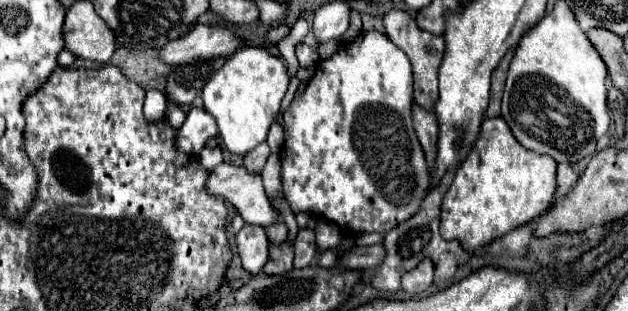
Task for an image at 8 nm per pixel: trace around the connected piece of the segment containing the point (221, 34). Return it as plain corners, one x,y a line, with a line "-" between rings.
196,25
188,35
176,41
168,41
168,45
160,51
160,61
168,67
190,65
232,53
236,49
236,43
240,43
240,37
234,37
228,29

